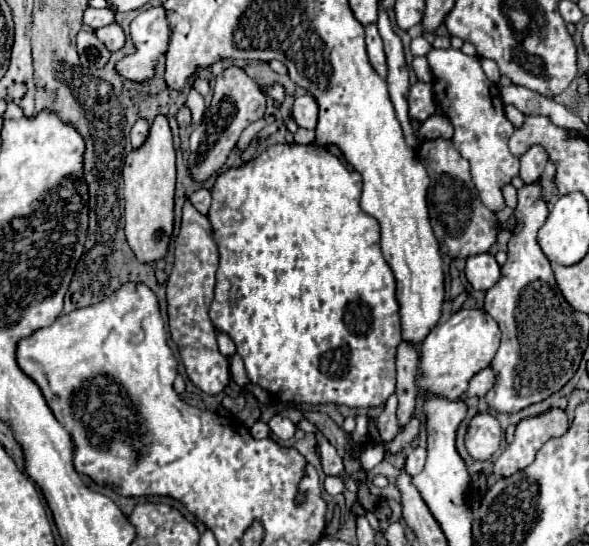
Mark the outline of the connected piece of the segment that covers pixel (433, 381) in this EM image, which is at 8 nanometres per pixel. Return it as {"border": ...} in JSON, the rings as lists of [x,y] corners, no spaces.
{"border":[[[459,309],[447,323],[439,323],[423,341],[419,351],[419,393],[459,399],[467,391],[469,379],[489,367],[501,343],[501,331],[495,319],[483,309]]]}

